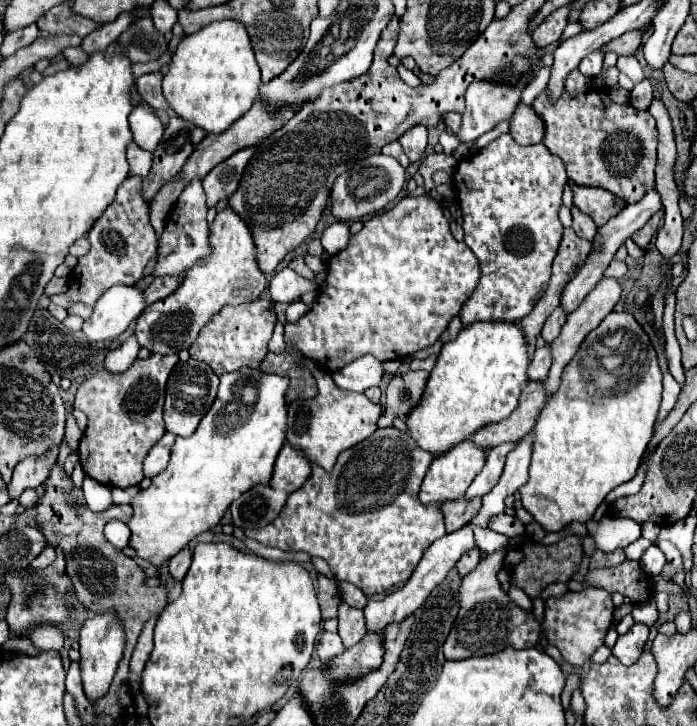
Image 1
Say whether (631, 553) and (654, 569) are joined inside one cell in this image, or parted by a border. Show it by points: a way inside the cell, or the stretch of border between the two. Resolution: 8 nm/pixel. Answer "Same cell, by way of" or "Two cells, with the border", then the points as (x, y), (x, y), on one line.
Two cells, with the border (639, 561), (640, 557), (642, 557), (642, 555), (644, 554), (644, 551), (646, 551), (646, 549), (649, 549), (654, 544)

